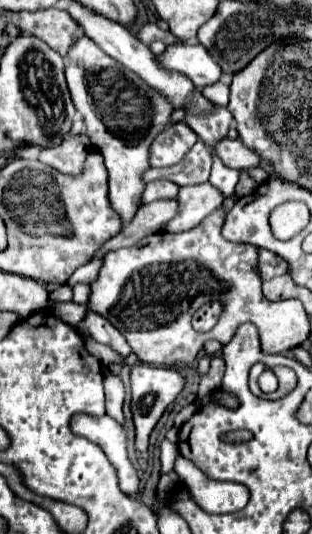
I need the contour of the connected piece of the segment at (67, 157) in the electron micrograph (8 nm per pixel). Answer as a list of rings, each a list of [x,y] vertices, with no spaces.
[[[85,135],[65,137],[59,145],[43,149],[39,153],[39,161],[55,167],[59,171],[77,175],[77,171],[81,171],[81,167],[83,167],[83,161],[85,161],[89,147],[91,147],[91,143]]]

